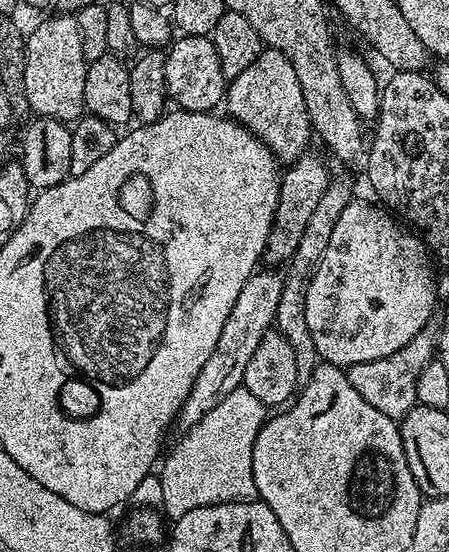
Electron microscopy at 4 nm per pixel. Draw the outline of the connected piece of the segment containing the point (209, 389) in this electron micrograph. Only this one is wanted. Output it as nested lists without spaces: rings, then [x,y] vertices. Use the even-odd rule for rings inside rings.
[[[264,269],[255,271],[239,291],[238,300],[235,301],[231,313],[228,314],[227,322],[223,325],[214,352],[203,365],[203,369],[200,370],[195,384],[187,395],[187,400],[180,407],[175,420],[178,432],[190,431],[207,413],[215,409],[215,406],[219,405],[224,397],[229,396],[235,389],[243,385],[243,373],[246,372],[247,364],[251,361],[256,346],[274,324],[275,310],[278,309],[284,283],[284,276],[278,270],[265,270],[269,271],[264,271]]]

